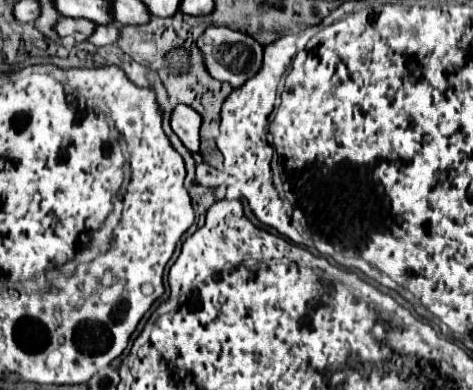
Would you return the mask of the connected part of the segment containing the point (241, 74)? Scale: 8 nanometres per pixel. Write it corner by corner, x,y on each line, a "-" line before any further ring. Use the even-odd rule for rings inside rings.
207,28
203,36
199,36
197,46
203,50
205,66
215,80
229,82
233,88
241,88
245,80
253,78
261,70
263,46
249,34
231,30
231,28

